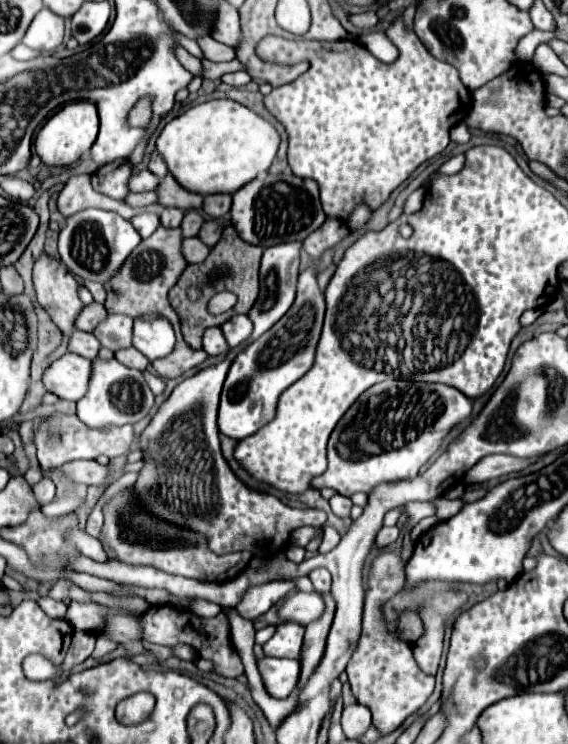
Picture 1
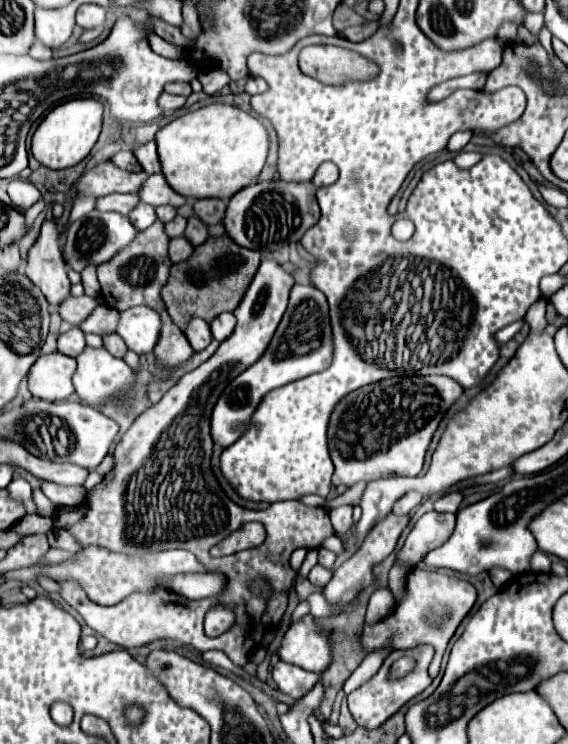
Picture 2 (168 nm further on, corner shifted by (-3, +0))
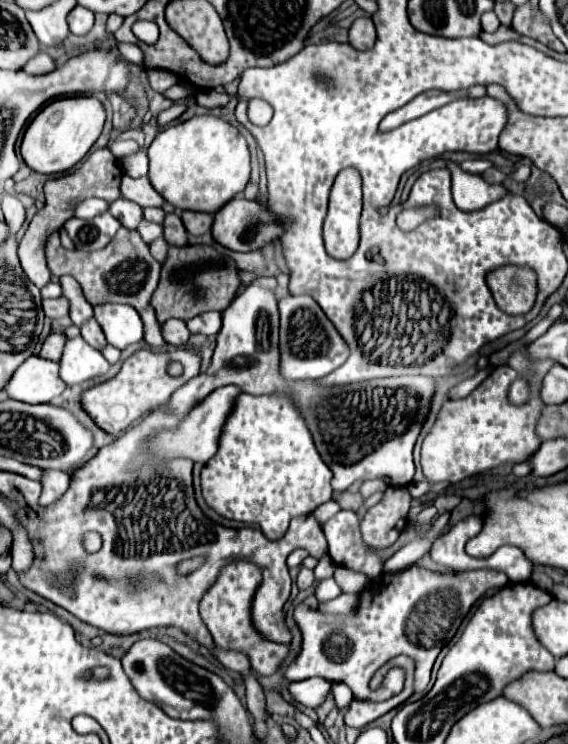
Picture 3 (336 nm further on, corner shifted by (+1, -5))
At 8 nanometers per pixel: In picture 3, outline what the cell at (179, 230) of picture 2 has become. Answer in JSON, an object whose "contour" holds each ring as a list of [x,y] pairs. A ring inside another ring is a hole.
{"contour":[[[146,219],[138,225],[138,233],[142,235],[142,239],[144,239],[146,243],[152,243],[154,239],[158,239],[158,237],[162,237],[162,235],[164,235],[162,225],[152,223],[152,221],[146,221]]]}

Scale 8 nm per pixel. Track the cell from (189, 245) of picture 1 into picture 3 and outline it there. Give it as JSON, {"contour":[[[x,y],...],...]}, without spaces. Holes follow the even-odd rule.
{"contour":[[[156,239],[156,241],[150,245],[150,253],[154,255],[154,259],[156,259],[158,263],[162,263],[162,261],[166,259],[166,255],[168,255],[168,243],[166,243],[164,239]]]}

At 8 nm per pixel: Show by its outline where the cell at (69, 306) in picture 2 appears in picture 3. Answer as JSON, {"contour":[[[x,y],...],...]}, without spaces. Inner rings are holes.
{"contour":[[[64,297],[44,299],[44,301],[42,301],[42,309],[44,309],[46,317],[50,317],[50,319],[62,319],[62,317],[68,317],[70,303],[68,303],[68,299],[64,299]]]}

